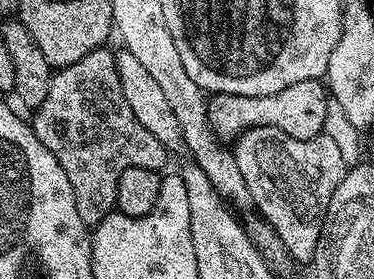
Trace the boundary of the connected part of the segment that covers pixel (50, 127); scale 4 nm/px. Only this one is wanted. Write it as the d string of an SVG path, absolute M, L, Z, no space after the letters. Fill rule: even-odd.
M108 48L91 50L82 60L74 60L74 64L61 66L55 71L50 80L50 88L46 92L46 100L35 107L30 125L36 138L49 152L62 164L62 172L70 180L70 188L74 188L74 200L78 208L78 216L82 216L84 225L94 228L97 224L116 210L116 197L118 196L118 176L126 172L126 168L150 168L163 171L164 165L170 157L157 139L154 138L138 122L134 112L122 94L122 84L116 70L116 55Z

